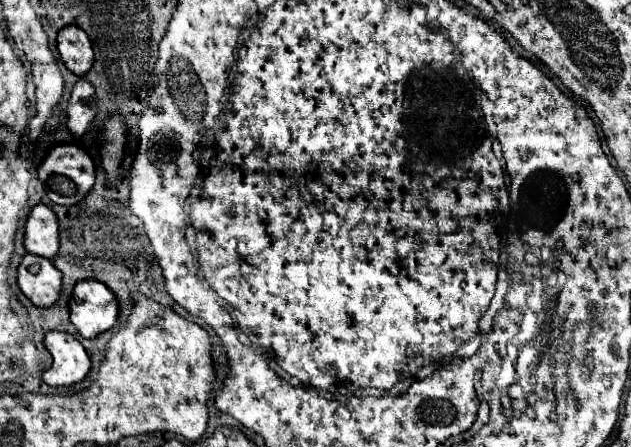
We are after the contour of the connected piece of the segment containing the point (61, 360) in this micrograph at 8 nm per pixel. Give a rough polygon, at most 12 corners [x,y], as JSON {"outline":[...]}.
{"outline":[[48,331],[52,367],[42,379],[74,385],[90,371],[90,357],[68,333]]}

